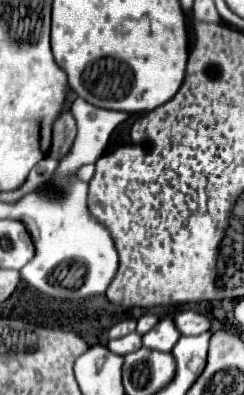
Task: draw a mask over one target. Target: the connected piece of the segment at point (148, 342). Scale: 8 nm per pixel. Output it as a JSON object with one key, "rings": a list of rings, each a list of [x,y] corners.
{"rings":[[[161,318],[145,336],[143,336],[143,346],[161,350],[161,352],[171,352],[177,340],[181,338],[181,332],[177,330],[173,318]]]}

